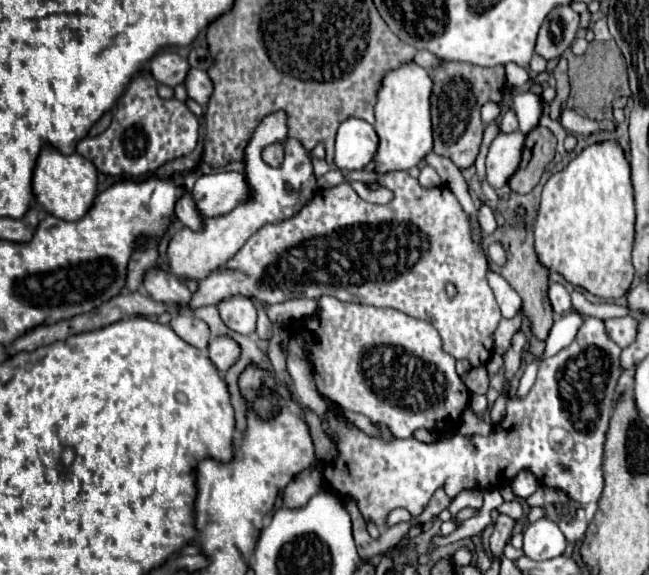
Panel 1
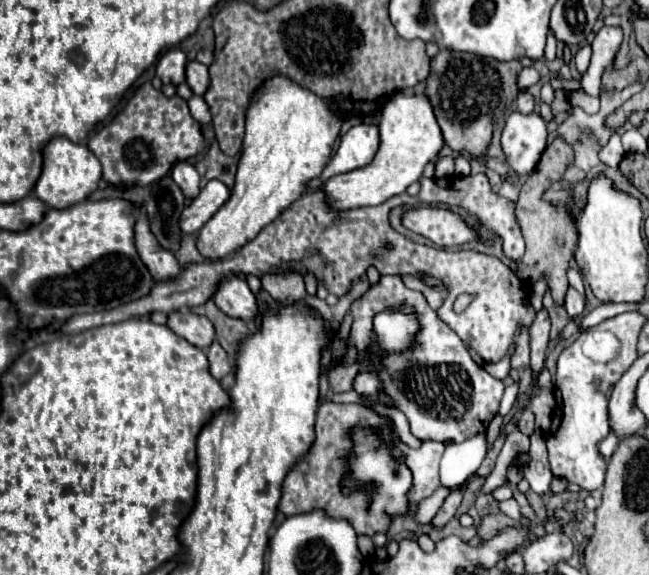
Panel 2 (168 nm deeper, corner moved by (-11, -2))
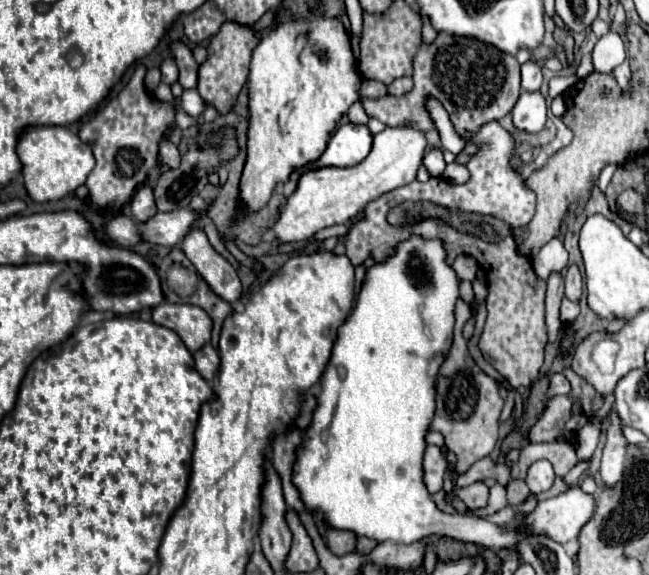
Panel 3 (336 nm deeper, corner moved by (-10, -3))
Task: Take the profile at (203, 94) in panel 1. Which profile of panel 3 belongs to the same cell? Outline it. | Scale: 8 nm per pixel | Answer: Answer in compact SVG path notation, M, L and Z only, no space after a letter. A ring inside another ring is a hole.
M174 44L172 52L180 68L178 82L182 84L182 88L196 88L198 86L198 62L194 60L192 52L184 44Z

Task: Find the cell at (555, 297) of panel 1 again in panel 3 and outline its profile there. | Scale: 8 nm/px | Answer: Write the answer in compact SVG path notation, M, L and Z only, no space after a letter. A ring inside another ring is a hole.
M568 266L566 270L566 298L572 302L578 302L582 296L582 276L576 266Z

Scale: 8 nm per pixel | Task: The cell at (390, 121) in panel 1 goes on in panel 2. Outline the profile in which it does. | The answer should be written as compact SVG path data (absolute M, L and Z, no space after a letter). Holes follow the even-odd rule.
M395 93L383 105L383 119L379 123L381 145L375 153L375 159L355 171L335 175L325 181L323 193L333 211L349 211L367 205L381 205L393 195L403 193L411 183L415 183L429 161L437 159L437 153L443 147L443 135L435 121L433 109L425 95L403 95Z

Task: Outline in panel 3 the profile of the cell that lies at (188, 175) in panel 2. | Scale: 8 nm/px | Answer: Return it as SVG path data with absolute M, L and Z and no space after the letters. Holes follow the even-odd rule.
M166 138L160 142L160 160L164 164L168 164L172 170L176 170L178 168L178 162L180 162L178 148L170 140L166 140Z

